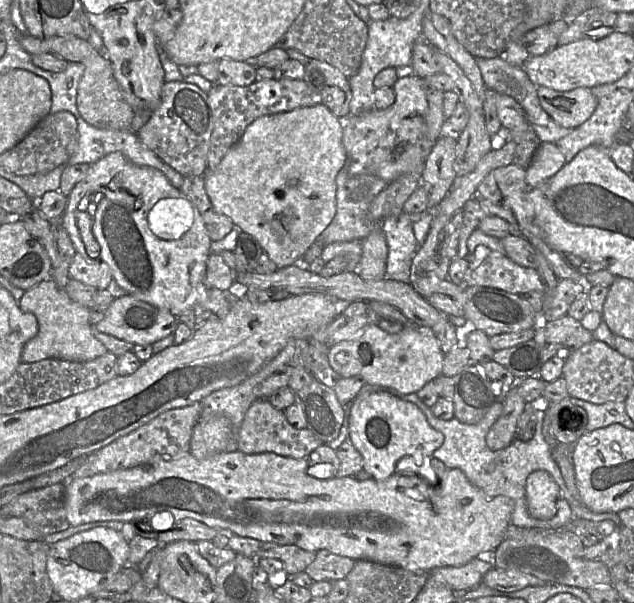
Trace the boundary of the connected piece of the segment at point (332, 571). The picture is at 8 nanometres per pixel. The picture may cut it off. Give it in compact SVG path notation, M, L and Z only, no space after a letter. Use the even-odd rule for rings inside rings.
M326 549L316 553L315 560L305 570L314 582L345 579L356 562L349 557L334 554Z

